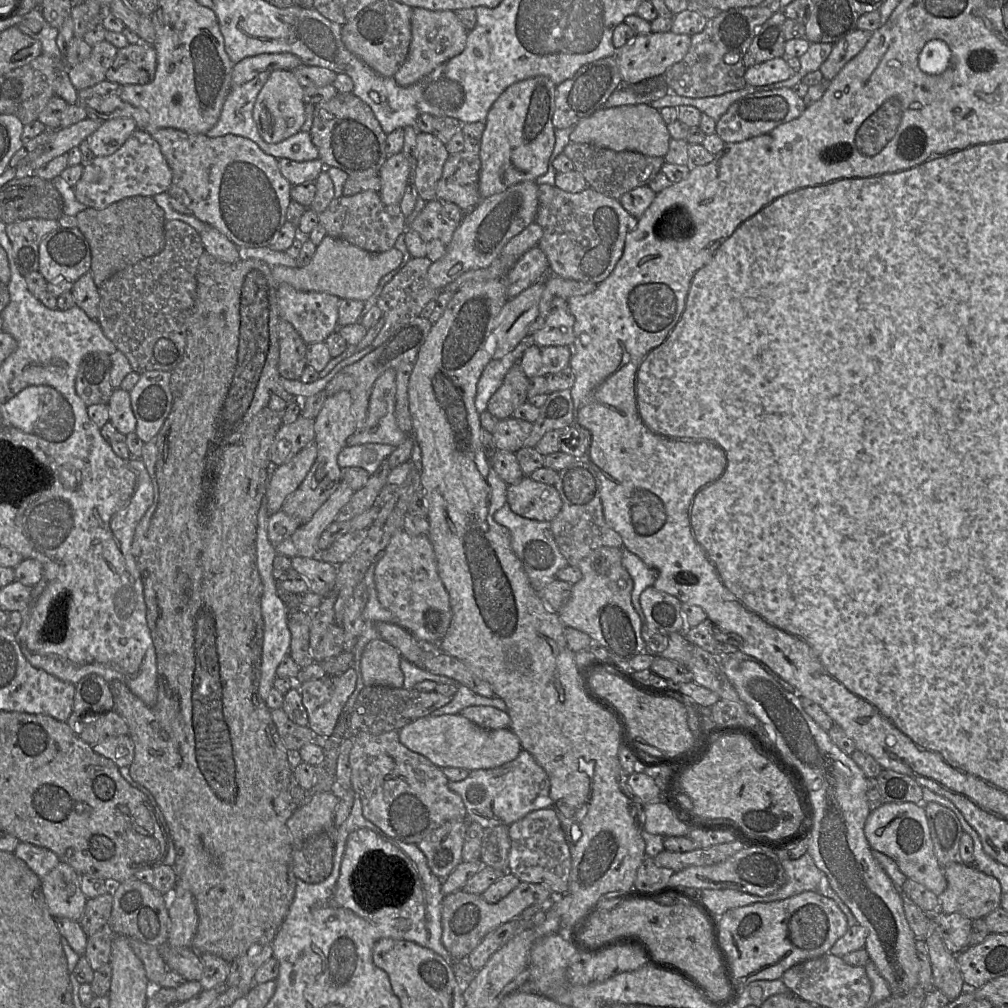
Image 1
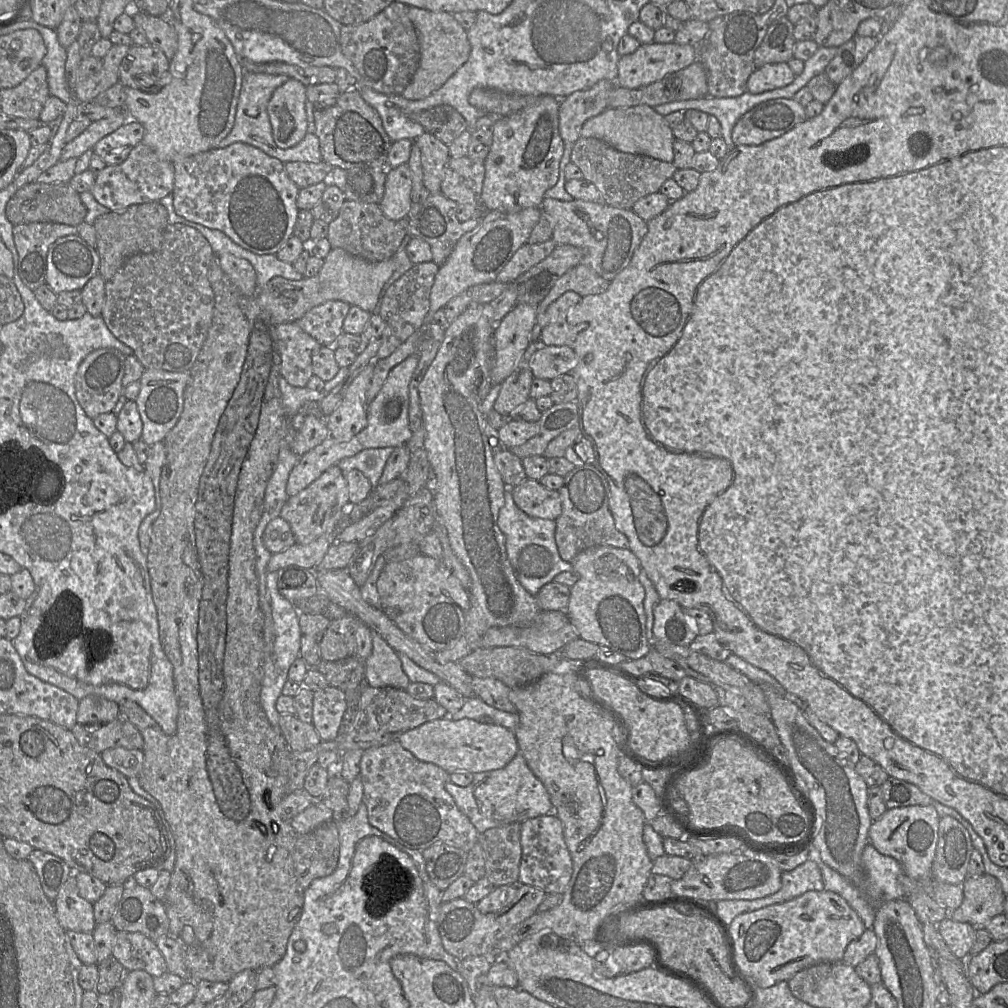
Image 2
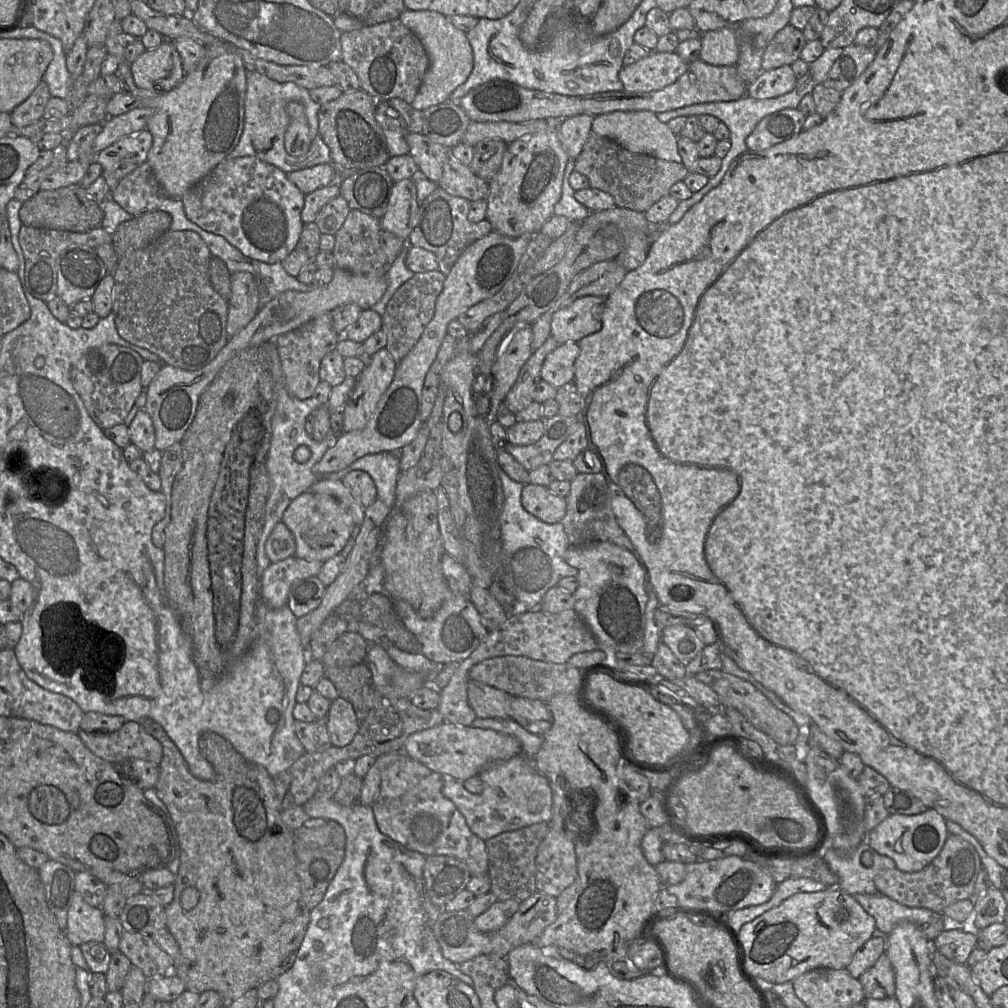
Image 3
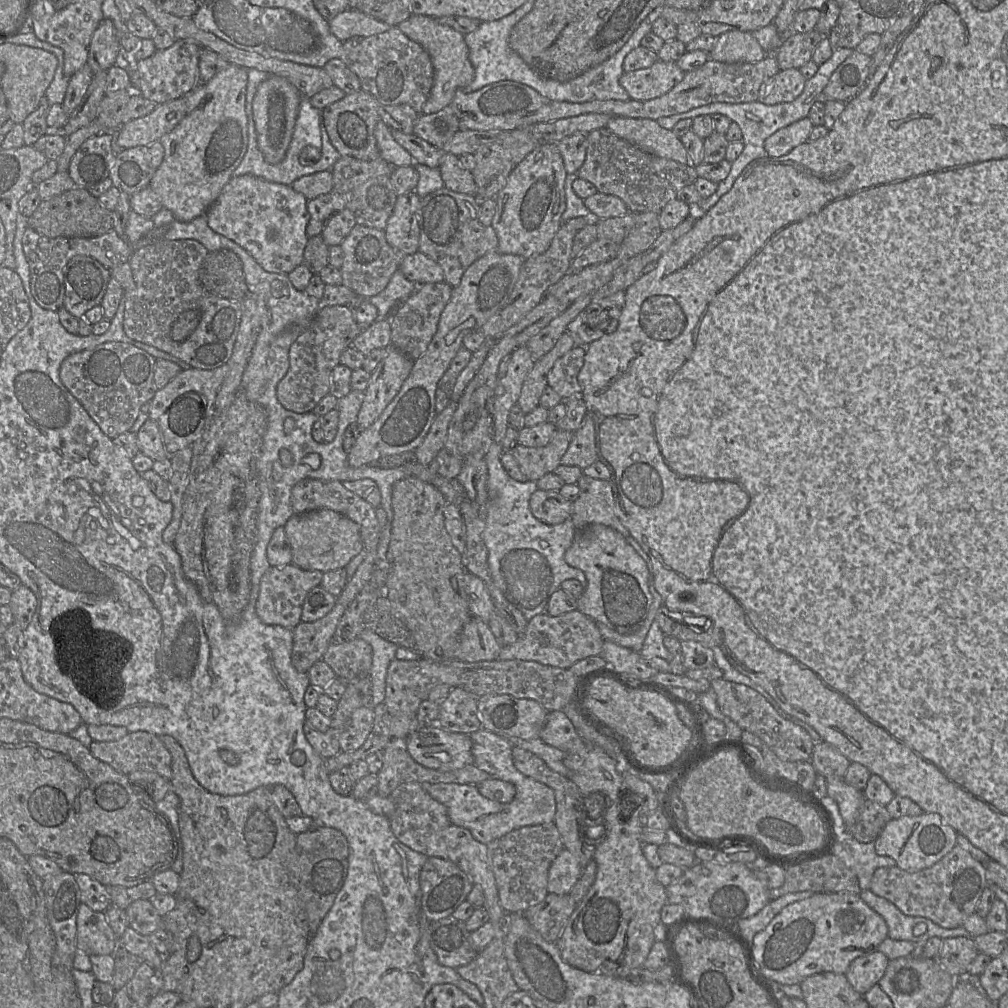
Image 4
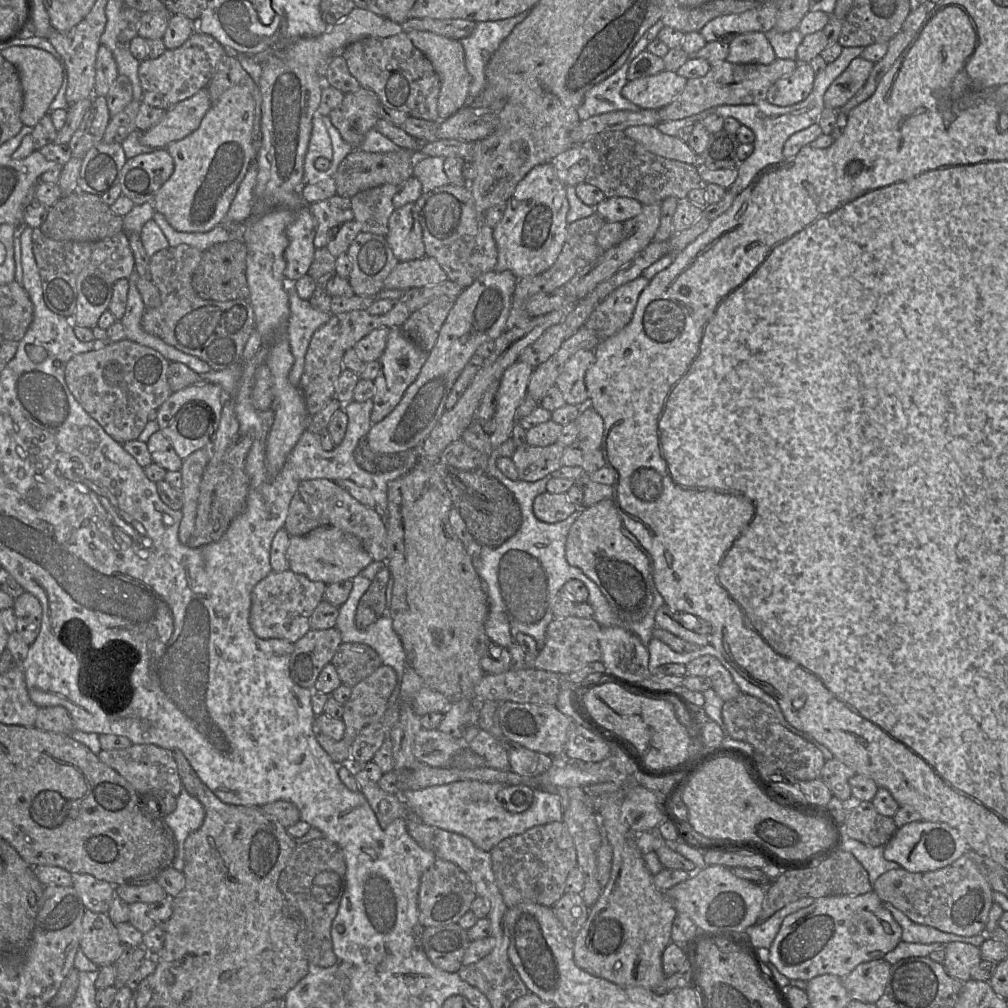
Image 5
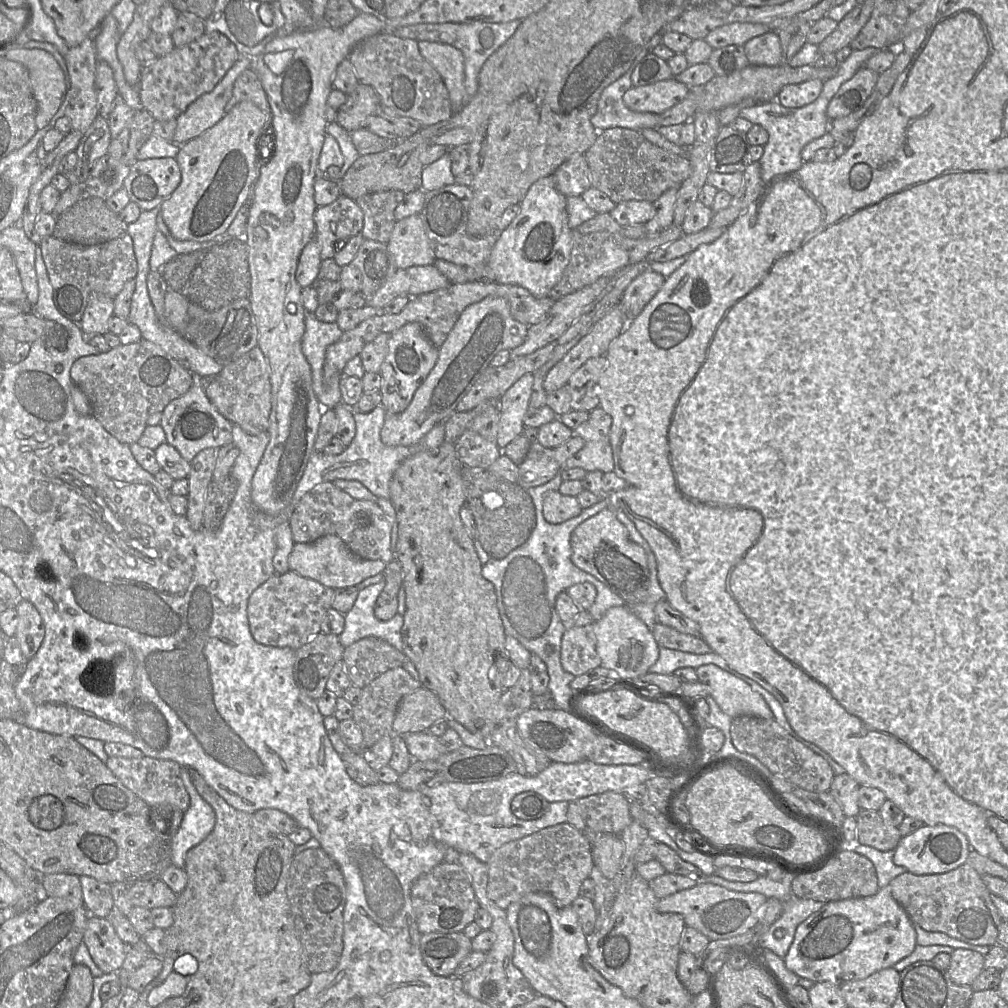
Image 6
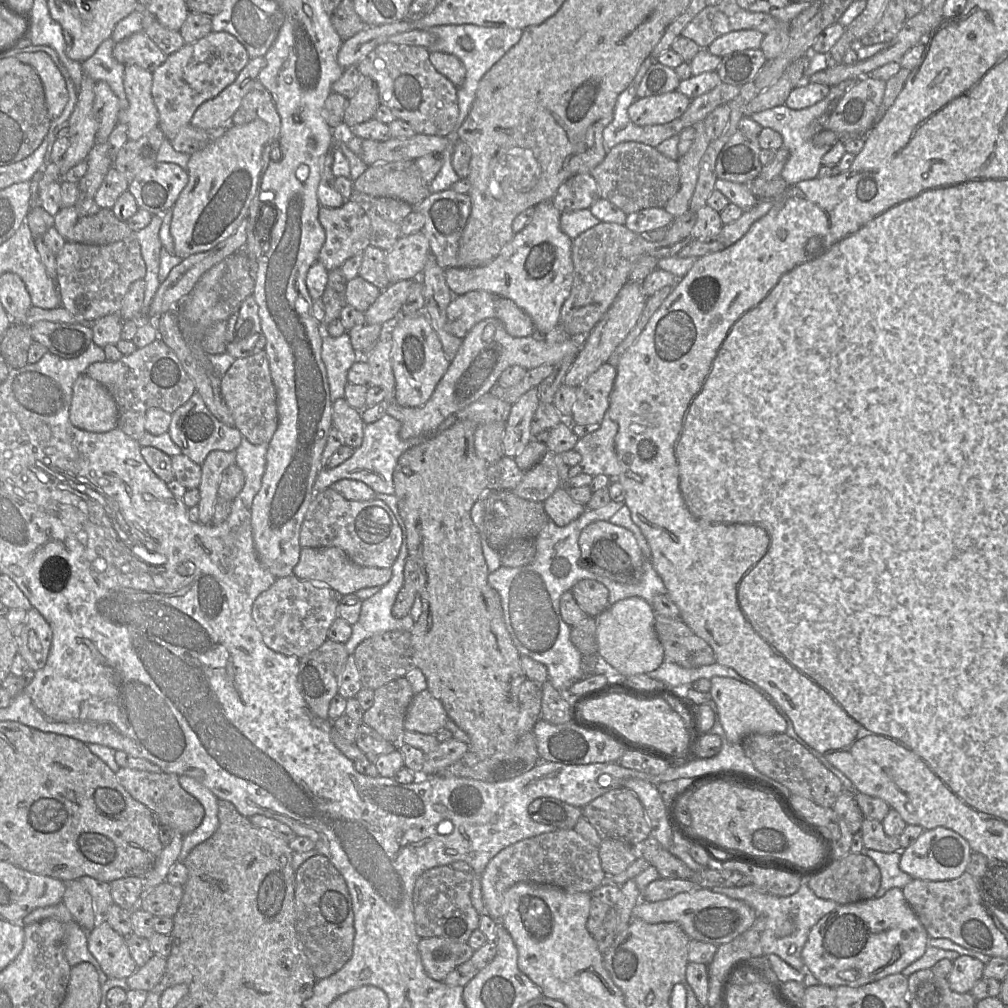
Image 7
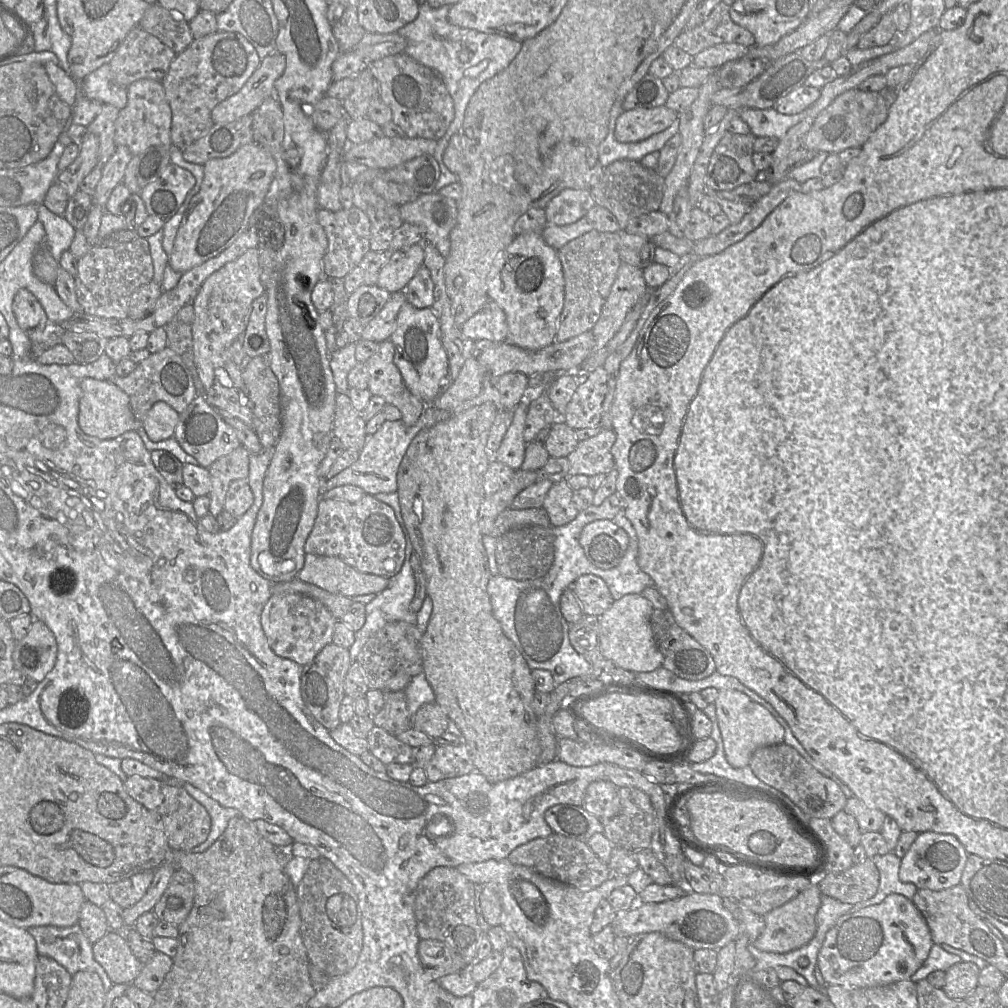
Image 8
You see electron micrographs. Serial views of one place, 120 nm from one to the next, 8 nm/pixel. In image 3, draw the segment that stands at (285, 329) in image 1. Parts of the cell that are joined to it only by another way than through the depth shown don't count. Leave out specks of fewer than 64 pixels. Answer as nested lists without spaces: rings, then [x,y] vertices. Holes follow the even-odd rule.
[[[324,313],[299,328],[279,335],[273,340],[279,353],[285,387],[292,397],[298,400],[312,397],[315,388],[321,382],[319,376],[321,361],[328,353],[335,351],[341,337],[333,329],[331,314]]]

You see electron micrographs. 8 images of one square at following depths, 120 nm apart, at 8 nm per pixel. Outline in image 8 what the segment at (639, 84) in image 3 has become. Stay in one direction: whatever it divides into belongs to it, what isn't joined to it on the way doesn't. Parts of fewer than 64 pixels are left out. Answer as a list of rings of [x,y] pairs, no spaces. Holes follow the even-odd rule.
[[[666,105],[624,111],[617,119],[615,138],[620,143],[640,142],[664,131],[677,119],[679,113]]]

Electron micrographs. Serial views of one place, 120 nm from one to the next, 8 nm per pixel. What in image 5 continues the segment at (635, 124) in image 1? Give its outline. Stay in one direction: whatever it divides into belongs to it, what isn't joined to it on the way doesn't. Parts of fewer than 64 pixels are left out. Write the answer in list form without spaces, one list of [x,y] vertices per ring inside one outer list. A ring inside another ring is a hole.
[[[630,126],[623,132],[627,137],[658,156],[702,167],[700,156],[695,154],[687,143],[677,136],[662,133],[657,126]]]

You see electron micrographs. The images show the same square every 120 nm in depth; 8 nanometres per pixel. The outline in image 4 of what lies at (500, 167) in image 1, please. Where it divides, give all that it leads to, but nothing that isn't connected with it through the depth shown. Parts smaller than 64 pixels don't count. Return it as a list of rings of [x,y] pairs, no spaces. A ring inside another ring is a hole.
[[[541,143],[512,170],[505,187],[495,197],[497,205],[491,224],[500,253],[527,259],[549,248],[563,224],[566,175],[556,143]]]

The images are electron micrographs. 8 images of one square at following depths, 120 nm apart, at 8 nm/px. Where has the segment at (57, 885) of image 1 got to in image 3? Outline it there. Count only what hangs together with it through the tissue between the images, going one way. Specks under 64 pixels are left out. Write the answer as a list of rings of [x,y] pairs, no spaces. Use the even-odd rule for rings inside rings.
[[[77,891],[68,910],[65,935],[74,946],[86,942],[103,943],[104,940],[105,915],[102,909],[90,906]]]

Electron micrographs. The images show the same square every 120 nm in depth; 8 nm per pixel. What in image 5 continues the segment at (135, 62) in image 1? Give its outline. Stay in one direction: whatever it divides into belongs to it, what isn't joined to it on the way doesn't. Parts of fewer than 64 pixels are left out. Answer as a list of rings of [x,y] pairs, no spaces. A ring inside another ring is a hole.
[[[195,32],[180,47],[167,49],[156,59],[141,61],[138,73],[143,93],[142,101],[165,111],[172,108],[206,88],[218,63],[226,55],[228,55],[226,48],[212,36]]]

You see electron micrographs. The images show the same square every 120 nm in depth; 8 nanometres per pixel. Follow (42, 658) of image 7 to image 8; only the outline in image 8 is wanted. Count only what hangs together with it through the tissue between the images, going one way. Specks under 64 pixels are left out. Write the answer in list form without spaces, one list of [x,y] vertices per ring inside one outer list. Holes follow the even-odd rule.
[[[34,619],[27,635],[16,642],[12,655],[15,669],[38,683],[53,669],[58,653],[54,634],[39,619]]]

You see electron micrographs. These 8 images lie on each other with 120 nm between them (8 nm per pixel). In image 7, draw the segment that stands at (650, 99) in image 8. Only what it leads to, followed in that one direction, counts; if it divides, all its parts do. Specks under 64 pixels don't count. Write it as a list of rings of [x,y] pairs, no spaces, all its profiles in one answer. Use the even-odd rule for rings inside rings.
[[[654,61],[637,88],[637,99],[676,91],[679,82],[674,69]]]

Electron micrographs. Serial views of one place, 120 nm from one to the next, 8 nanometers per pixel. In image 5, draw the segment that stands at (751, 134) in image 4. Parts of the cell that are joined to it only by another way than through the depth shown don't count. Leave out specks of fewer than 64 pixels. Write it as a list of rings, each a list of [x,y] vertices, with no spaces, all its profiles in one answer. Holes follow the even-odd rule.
[[[844,47],[840,56],[835,61],[827,64],[824,71],[815,77],[813,88],[809,96],[797,104],[779,107],[770,104],[767,100],[764,100],[752,105],[722,105],[679,120],[662,121],[657,125],[657,128],[666,135],[677,136],[678,131],[686,125],[702,121],[702,119],[709,114],[717,114],[723,118],[735,118],[742,125],[751,129],[755,134],[755,140],[753,142],[754,151],[751,156],[738,166],[737,178],[729,189],[727,189],[727,191],[733,194],[739,194],[751,183],[760,170],[768,165],[776,164],[785,160],[783,147],[790,136],[798,131],[808,128],[814,123],[817,123],[819,115],[825,108],[824,94],[832,82],[848,67],[850,62],[861,56],[863,49],[864,47]]]

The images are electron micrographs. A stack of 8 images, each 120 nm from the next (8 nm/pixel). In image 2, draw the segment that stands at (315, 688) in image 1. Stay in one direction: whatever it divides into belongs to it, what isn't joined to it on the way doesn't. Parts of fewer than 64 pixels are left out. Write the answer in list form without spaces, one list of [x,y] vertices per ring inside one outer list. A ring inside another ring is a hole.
[[[330,685],[313,692],[312,724],[322,742],[334,741],[347,708],[345,693]]]

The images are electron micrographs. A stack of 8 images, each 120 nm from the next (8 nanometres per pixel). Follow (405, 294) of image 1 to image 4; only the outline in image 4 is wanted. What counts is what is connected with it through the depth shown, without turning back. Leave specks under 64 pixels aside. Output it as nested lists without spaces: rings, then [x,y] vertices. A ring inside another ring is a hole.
[[[445,281],[418,285],[413,293],[385,318],[391,328],[392,346],[413,360],[421,357],[437,331],[441,313],[451,298],[451,292],[452,287]]]

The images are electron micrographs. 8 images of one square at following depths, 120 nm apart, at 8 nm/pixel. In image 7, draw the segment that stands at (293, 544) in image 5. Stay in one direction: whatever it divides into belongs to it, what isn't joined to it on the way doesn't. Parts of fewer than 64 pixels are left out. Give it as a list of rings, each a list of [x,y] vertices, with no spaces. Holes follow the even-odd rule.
[[[301,547],[293,574],[303,580],[328,586],[338,596],[355,593],[366,587],[382,587],[391,578],[391,568],[365,567],[351,561],[343,550],[337,547]]]

